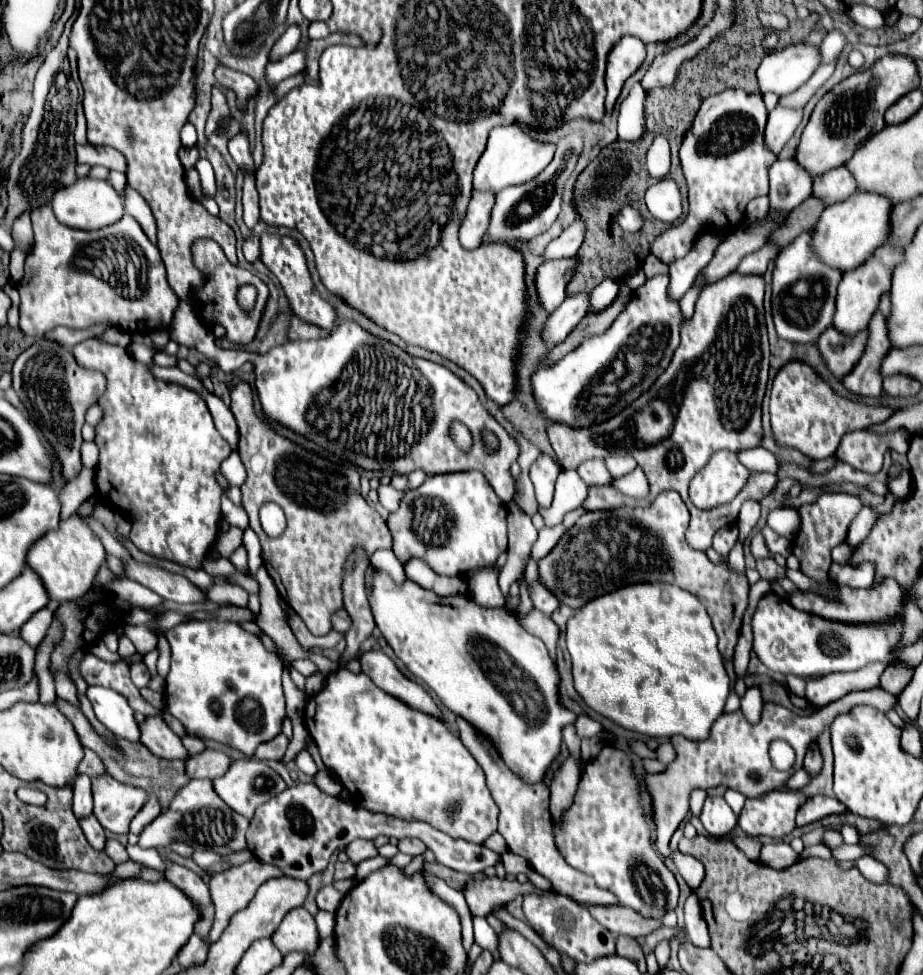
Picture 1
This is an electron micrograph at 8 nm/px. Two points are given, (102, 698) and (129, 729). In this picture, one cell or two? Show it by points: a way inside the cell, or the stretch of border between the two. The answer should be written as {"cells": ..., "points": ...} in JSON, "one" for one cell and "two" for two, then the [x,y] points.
{"cells":"one","points":[[114,715]]}

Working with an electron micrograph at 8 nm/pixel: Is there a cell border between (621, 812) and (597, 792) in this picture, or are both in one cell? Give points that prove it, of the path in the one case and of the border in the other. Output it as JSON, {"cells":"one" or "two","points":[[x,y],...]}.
{"cells":"one","points":[[610,805]]}

